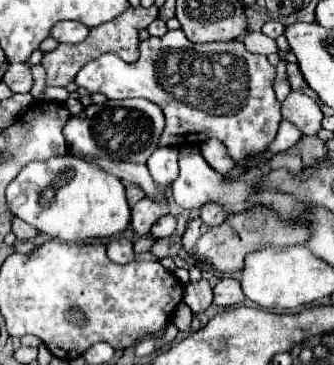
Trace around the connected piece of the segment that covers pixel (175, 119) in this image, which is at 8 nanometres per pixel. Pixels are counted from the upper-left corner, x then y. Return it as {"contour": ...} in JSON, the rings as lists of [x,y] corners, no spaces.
{"contour":[[[181,29],[167,31],[163,37],[149,37],[139,43],[139,59],[135,63],[125,63],[115,53],[103,53],[101,57],[87,63],[75,77],[75,83],[89,93],[103,93],[107,99],[127,99],[143,97],[153,101],[163,109],[165,129],[159,139],[161,147],[197,147],[209,137],[219,139],[235,163],[247,157],[263,153],[275,139],[277,127],[281,123],[281,103],[277,109],[277,99],[271,87],[275,77],[275,67],[265,55],[247,51],[241,41],[227,43],[193,43],[185,37]]]}

